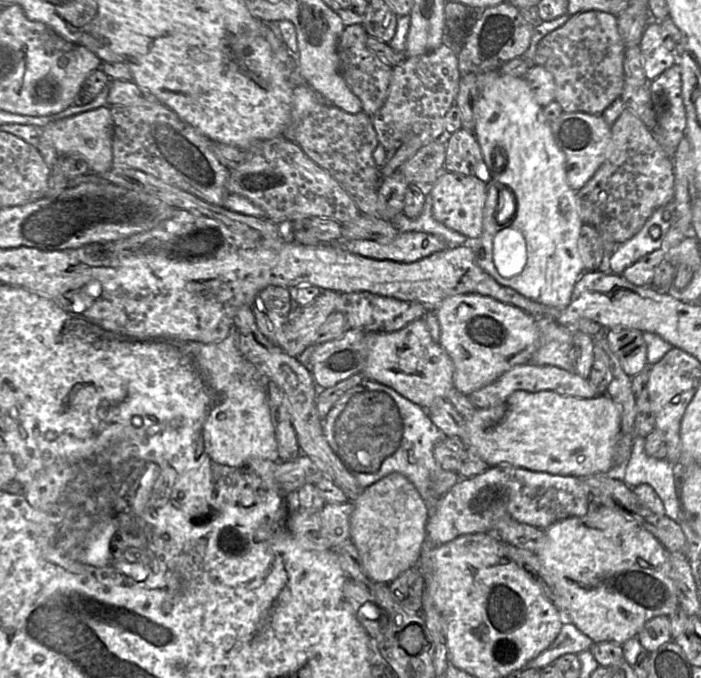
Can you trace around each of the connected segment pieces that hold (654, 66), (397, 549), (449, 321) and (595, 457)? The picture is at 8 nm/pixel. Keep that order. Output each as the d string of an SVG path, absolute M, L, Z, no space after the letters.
M651 20L645 27L639 44L643 69L648 81L652 81L676 63L659 21Z
M398 472L390 473L365 488L351 502L354 510L350 517L350 538L372 581L389 584L404 571L418 566L430 514L417 488L407 477Z
M477 293L448 296L435 312L440 324L440 345L454 365L454 387L467 396L513 366L529 363L538 348L538 317L490 296Z
M517 390L512 393L506 401L491 408L477 408L470 419L466 420L466 445L474 450L491 467L498 465L511 465L518 468L525 468L531 471L547 472L563 476L587 477L599 473L608 473L614 467L614 456L617 441L621 434L621 414L616 403L608 394L600 394L593 398L578 398L569 395L562 395L555 391L543 390L539 392L528 392Z

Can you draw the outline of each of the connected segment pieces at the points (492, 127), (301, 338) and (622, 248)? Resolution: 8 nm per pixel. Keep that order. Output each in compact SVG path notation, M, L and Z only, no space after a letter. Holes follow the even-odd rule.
M499 73L496 78L494 78L480 91L479 96L475 101L473 112L475 117L473 134L479 143L486 167L494 171L490 182L487 184L487 197L483 211L482 233L479 238L471 241L470 244L475 253L475 261L479 267L491 275L501 285L510 287L521 295L534 301L558 309L564 309L570 303L575 283L585 272L585 268L578 251L578 238L580 236L581 227L584 223L578 214L576 192L567 182L565 154L556 143L551 131L550 123L543 115L543 107L535 101L525 77L515 77ZM496 150L500 150L503 153L503 167L500 168L493 166L492 154L496 152Z
M322 290L308 305L294 305L285 324L278 332L276 344L288 355L298 357L314 344L317 332L329 315L336 311L339 293Z
M674 201L665 206L656 208L636 235L618 244L616 249L608 255L608 271L617 275L622 275L623 271L631 264L643 256L661 249L662 242L670 226L677 222L674 211ZM664 211L668 211L671 214L671 219L669 221L663 219ZM655 225L659 226L661 229L661 234L658 239L654 239L650 235L650 228Z

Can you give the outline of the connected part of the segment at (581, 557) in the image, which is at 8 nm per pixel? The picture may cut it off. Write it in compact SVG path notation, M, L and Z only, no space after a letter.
M601 506L593 513L583 517L569 517L555 522L545 530L541 547L535 553L542 565L542 577L553 594L553 603L561 612L566 621L573 623L582 633L587 635L594 643L605 641L623 645L633 637L637 637L643 626L650 619L657 616L671 616L679 606L674 583L669 577L669 552L658 539L643 528L634 519L627 518L618 510Z

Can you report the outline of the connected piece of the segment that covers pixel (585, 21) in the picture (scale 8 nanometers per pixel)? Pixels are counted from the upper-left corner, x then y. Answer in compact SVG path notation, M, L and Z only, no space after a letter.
M586 11L570 17L562 27L547 34L538 44L534 64L547 69L555 81L555 101L563 112L599 115L620 95L625 85L623 58L625 46L620 37L617 17L602 11Z

